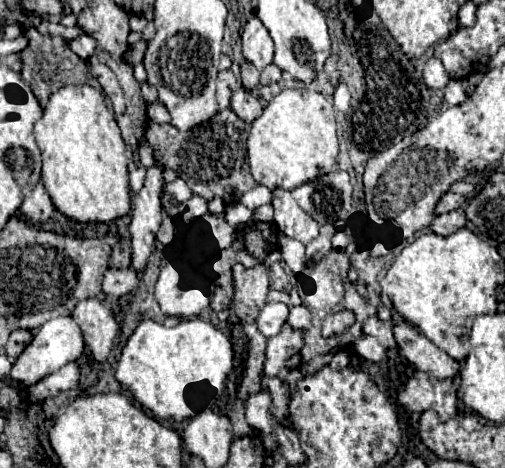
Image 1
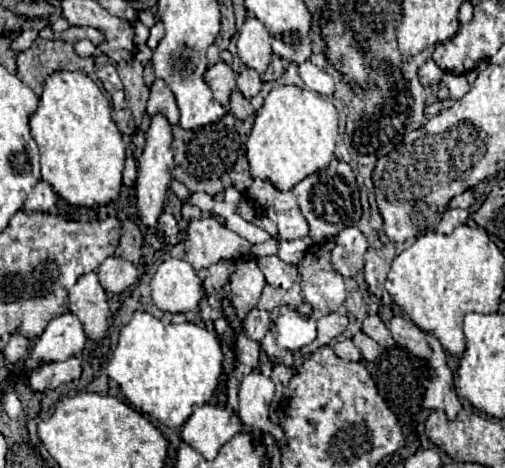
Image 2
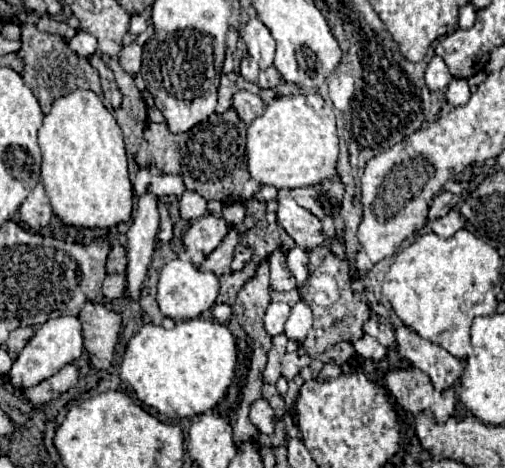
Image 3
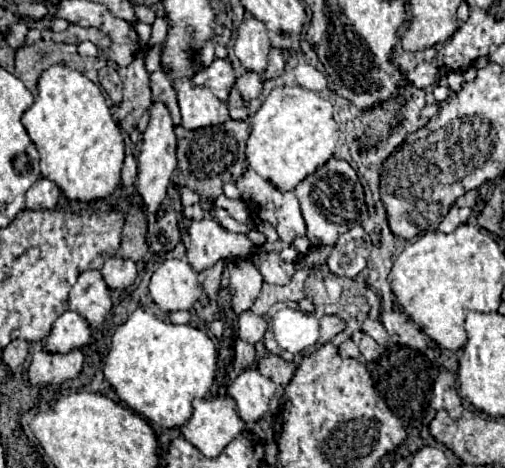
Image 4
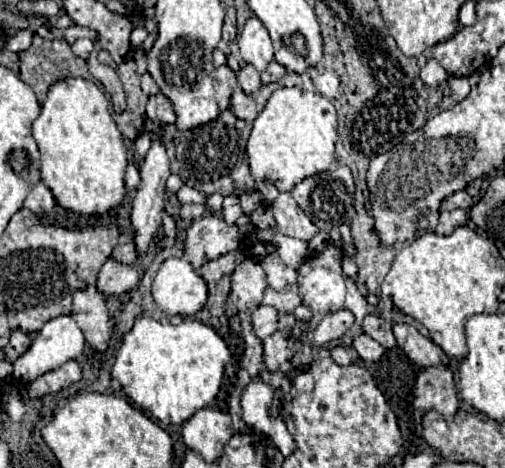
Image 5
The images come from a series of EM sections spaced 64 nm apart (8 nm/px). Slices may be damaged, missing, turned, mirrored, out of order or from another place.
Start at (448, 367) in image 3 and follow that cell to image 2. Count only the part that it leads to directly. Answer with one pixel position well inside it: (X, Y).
(408, 335)

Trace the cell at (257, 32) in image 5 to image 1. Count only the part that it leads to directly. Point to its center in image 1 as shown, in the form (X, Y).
(258, 48)

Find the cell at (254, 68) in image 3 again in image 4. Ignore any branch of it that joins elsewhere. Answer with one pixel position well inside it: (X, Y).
(250, 85)

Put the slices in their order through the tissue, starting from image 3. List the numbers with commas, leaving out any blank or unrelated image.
3, 1, 5, 2, 4

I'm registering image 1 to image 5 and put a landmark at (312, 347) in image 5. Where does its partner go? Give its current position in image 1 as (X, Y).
(312, 347)

